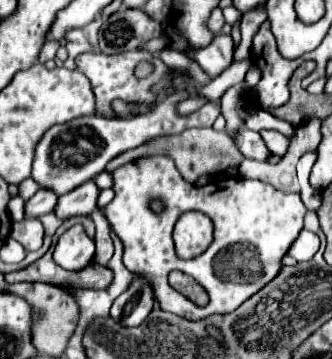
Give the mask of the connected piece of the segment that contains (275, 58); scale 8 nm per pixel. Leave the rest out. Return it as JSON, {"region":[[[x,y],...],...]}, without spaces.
{"region":[[[269,21],[261,25],[253,39],[253,65],[261,69],[261,81],[253,87],[261,109],[275,109],[289,101],[289,79],[299,67],[299,59],[285,59],[275,43]]]}

